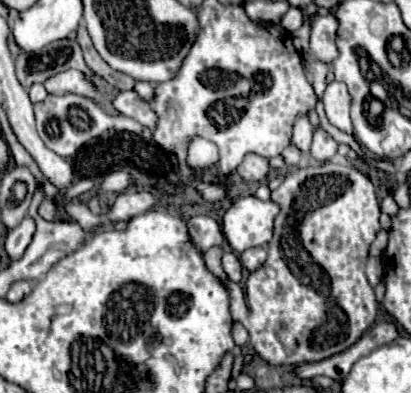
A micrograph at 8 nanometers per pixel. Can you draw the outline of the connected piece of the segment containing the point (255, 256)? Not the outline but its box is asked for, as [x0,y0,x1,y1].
[240,246,266,272]

